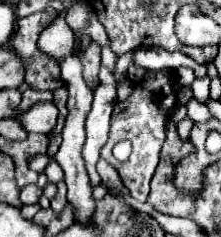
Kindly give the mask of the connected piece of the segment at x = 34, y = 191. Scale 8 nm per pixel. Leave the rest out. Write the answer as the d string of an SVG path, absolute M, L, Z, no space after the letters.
M28 185L28 187L24 187L24 189L20 191L20 201L22 201L22 205L38 203L40 195L42 195L42 191L40 191L36 185Z

